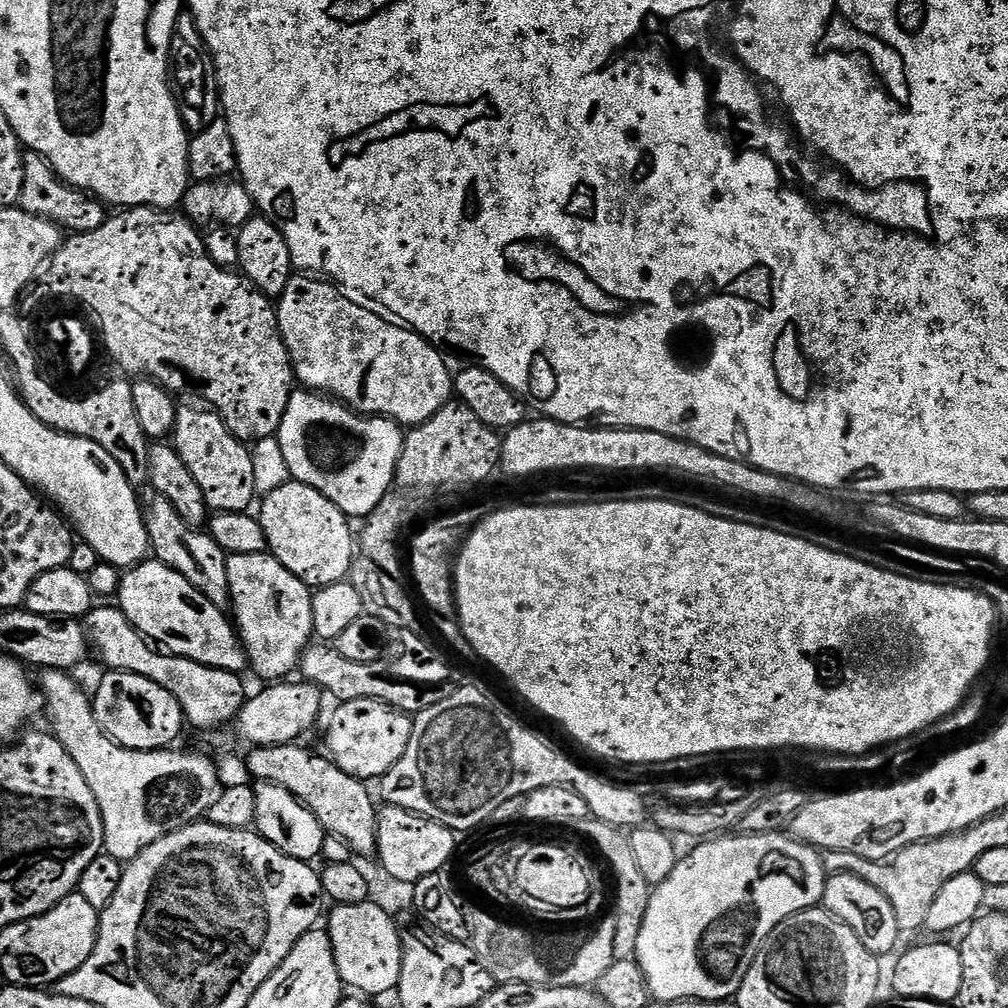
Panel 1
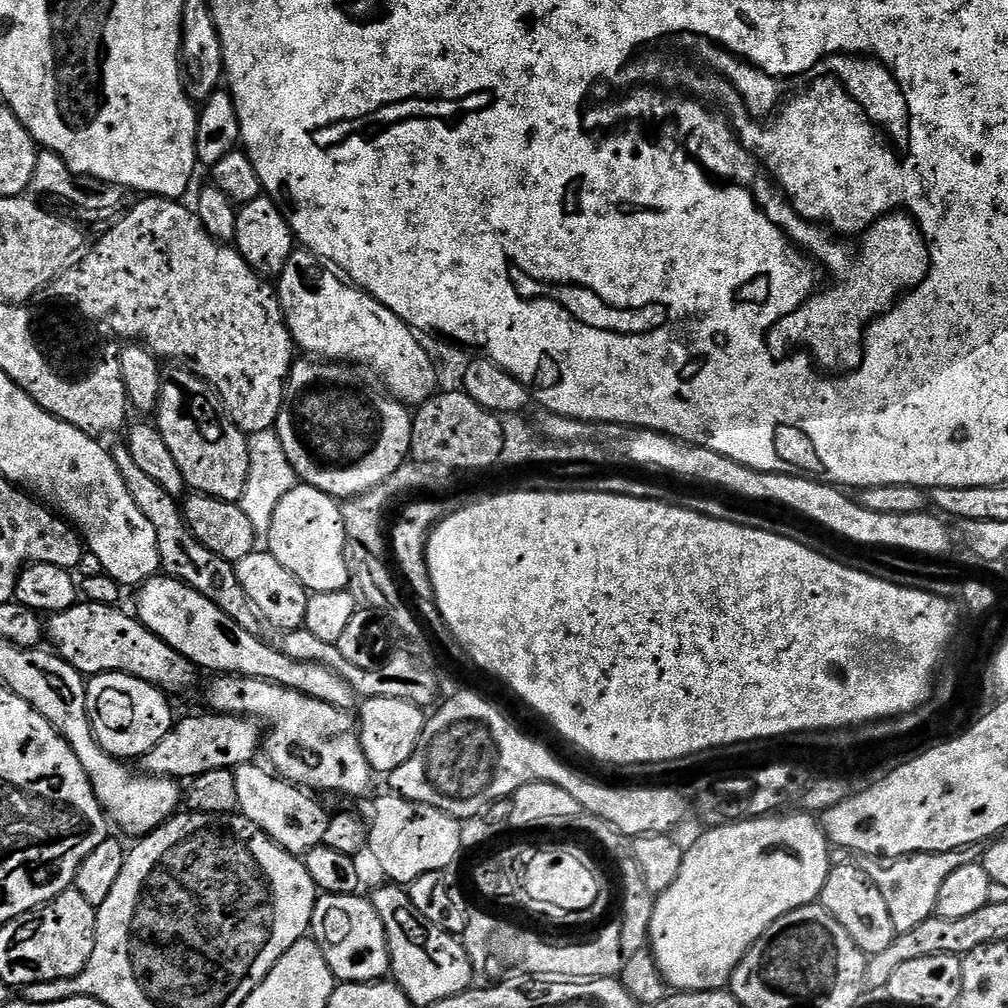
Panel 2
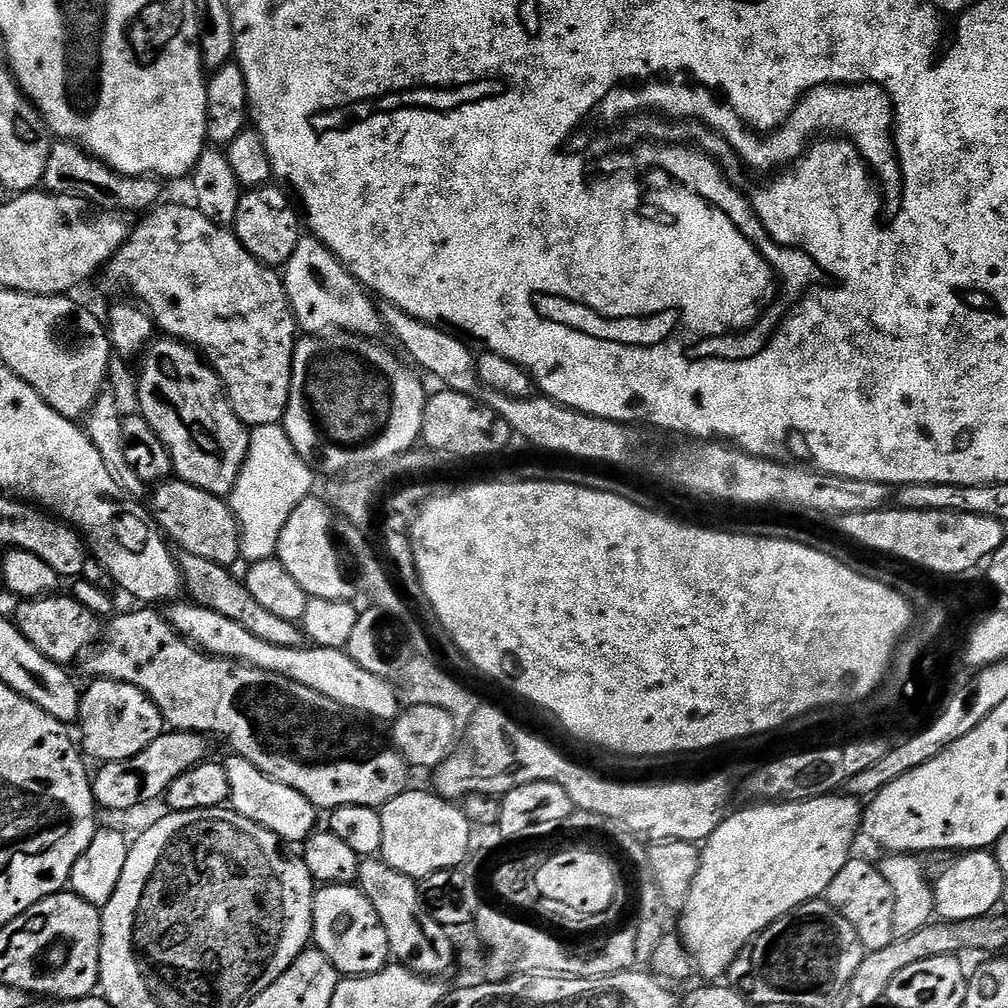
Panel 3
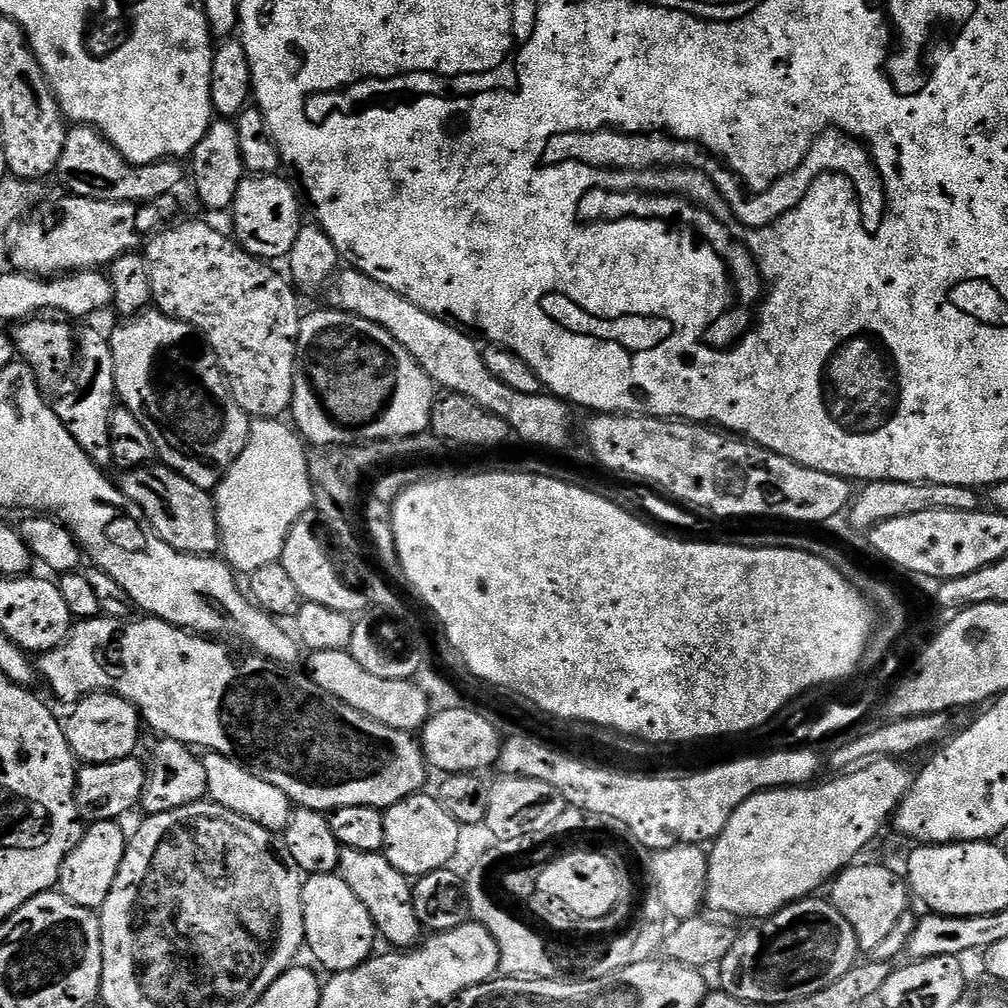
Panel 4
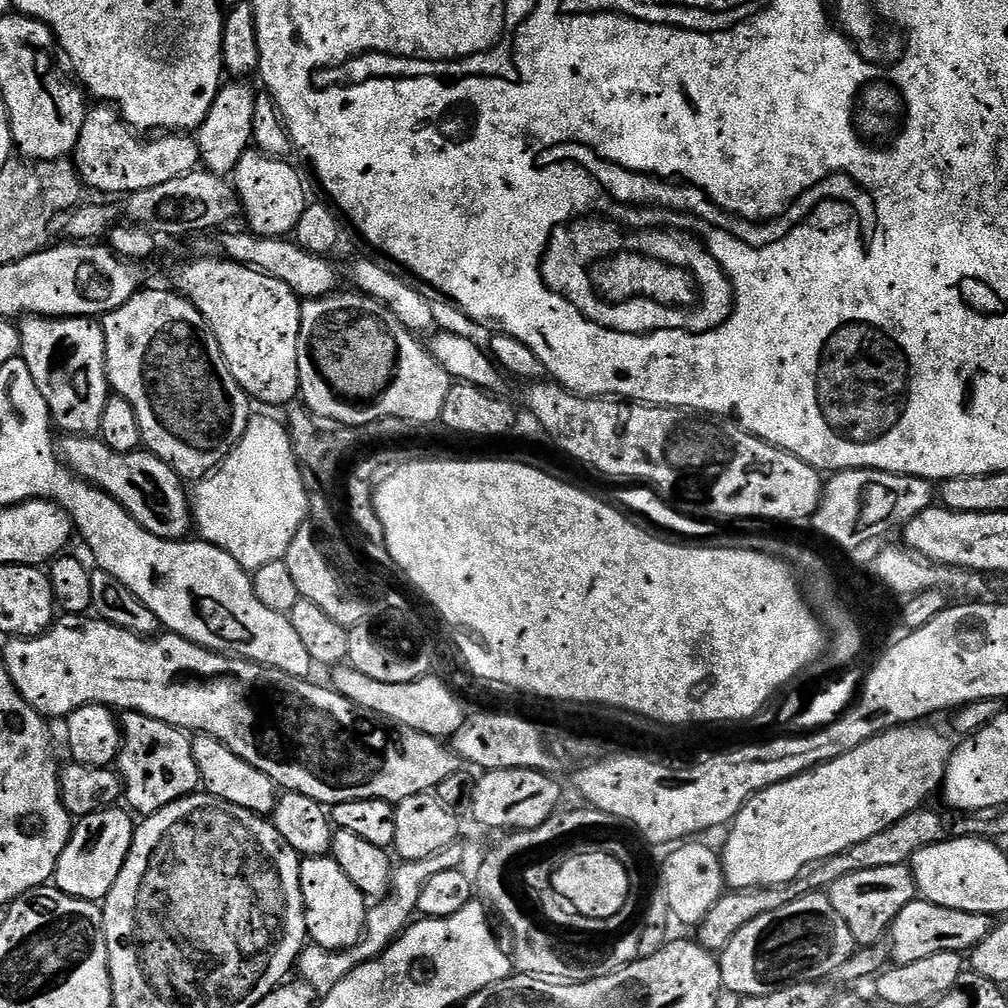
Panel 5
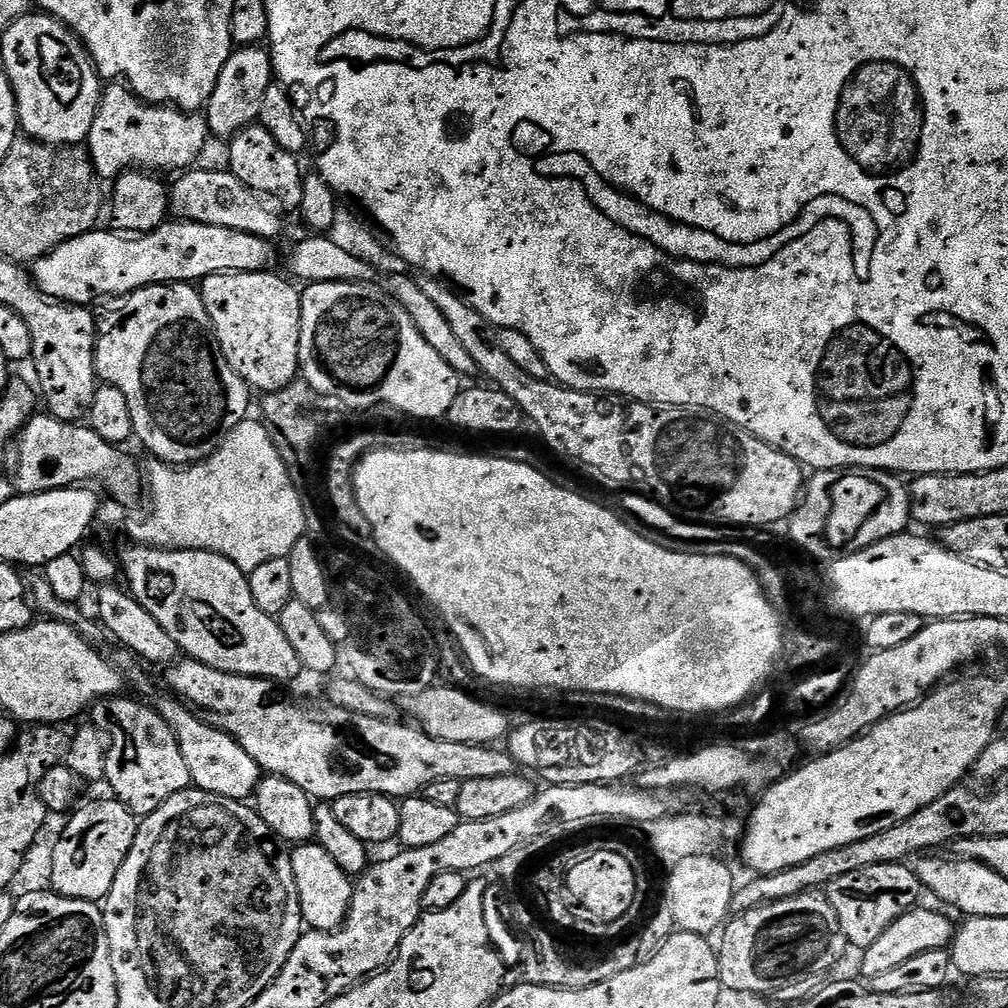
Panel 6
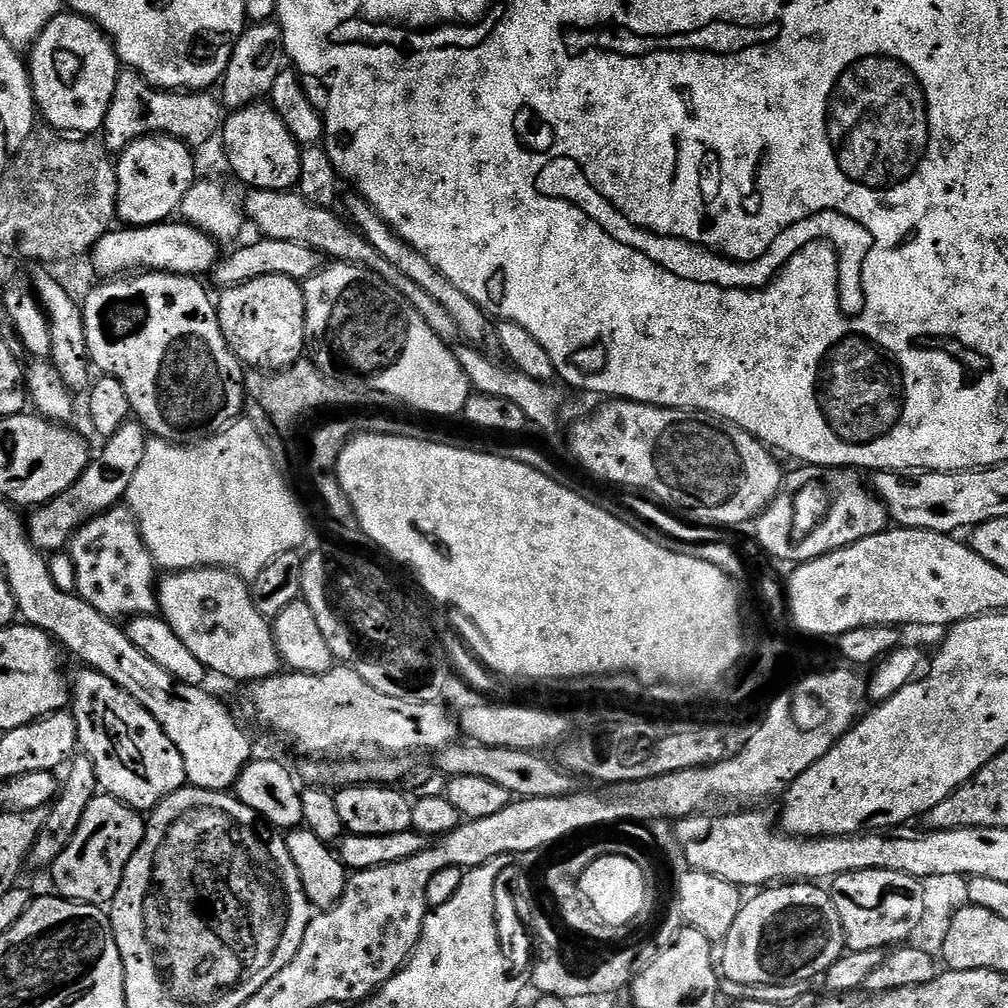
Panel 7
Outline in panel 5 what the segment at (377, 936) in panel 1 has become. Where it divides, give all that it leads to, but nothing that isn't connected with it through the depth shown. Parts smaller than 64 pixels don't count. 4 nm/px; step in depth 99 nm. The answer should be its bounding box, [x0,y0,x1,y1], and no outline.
[300,856,369,952]

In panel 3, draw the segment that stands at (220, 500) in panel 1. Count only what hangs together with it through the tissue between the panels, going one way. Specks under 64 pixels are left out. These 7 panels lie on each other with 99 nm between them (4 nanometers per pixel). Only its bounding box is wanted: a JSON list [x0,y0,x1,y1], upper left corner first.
[139,338,249,497]

